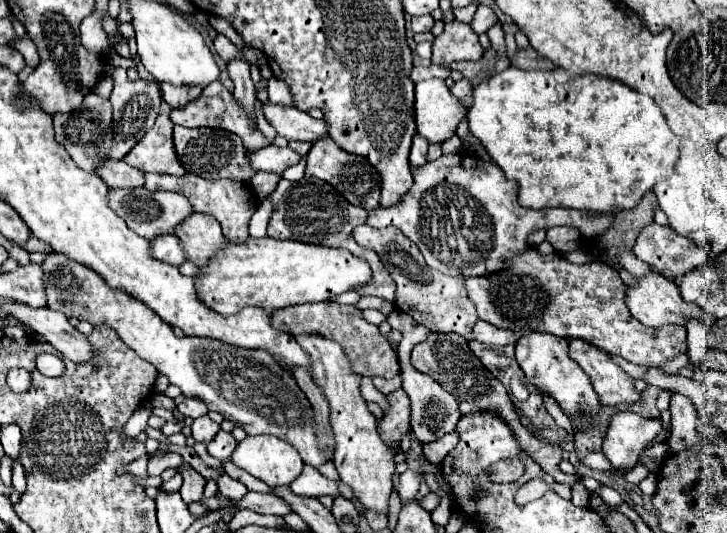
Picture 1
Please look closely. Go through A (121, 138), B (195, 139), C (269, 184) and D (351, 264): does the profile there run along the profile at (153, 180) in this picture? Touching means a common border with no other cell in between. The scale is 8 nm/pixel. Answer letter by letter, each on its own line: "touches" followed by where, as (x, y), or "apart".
A: apart
B: touches (204, 177)
C: touches (252, 192)
D: touches (236, 242)

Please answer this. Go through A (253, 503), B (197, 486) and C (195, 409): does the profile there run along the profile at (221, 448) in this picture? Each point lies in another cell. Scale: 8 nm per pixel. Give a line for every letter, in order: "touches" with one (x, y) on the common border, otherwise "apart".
A: apart
B: apart
C: apart

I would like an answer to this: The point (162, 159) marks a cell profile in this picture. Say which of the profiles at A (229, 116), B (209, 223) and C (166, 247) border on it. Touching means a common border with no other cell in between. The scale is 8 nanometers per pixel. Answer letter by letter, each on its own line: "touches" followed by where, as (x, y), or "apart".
A: touches (171, 120)
B: apart
C: apart

